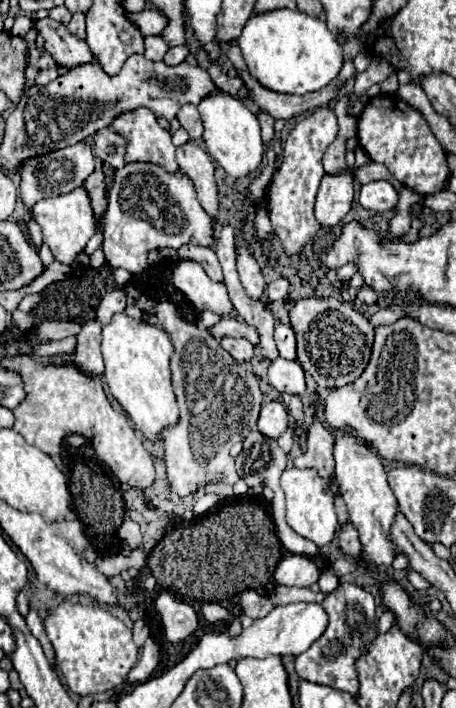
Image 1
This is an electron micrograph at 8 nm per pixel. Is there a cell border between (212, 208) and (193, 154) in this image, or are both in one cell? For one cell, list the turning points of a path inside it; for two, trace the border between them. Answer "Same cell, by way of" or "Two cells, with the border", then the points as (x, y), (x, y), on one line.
Same cell, by way of (204, 181)

